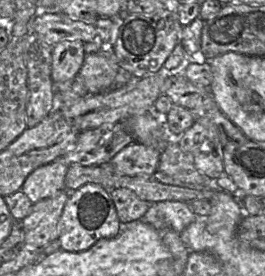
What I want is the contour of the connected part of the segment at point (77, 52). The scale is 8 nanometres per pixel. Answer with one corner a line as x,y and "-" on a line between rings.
81,40
62,41
52,48
51,78
55,91
67,91
84,62

